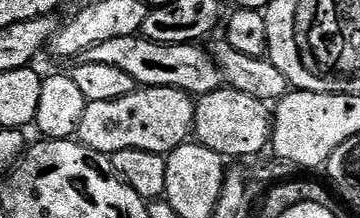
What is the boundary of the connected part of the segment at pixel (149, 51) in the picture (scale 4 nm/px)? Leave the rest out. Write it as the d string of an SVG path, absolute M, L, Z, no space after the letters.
M139 34L130 37L114 37L114 41L105 41L103 45L94 45L94 49L84 52L85 63L98 65L114 65L114 69L122 69L126 77L130 77L141 88L146 87L180 87L193 97L199 97L218 91L222 86L220 70L216 68L211 54L203 51L203 46L194 43L155 43Z

